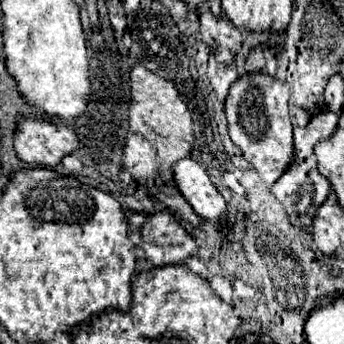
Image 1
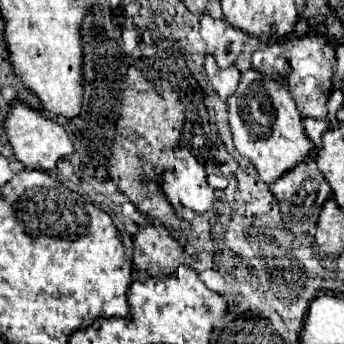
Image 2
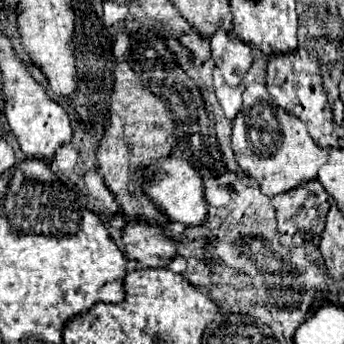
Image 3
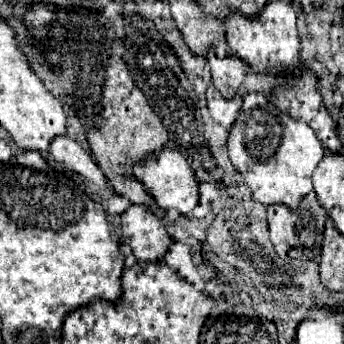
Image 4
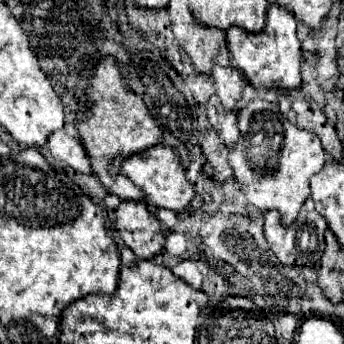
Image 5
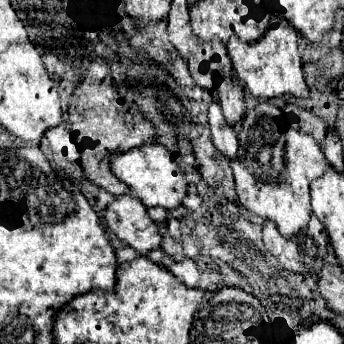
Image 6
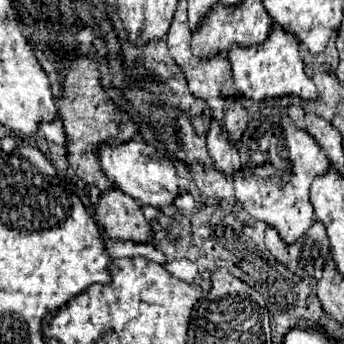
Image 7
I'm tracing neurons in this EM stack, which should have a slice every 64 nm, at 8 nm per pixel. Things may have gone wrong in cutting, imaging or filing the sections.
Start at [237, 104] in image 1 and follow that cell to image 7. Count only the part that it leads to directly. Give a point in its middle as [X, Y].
[275, 184]

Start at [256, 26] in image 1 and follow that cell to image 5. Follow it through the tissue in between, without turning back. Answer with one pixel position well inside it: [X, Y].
[271, 59]

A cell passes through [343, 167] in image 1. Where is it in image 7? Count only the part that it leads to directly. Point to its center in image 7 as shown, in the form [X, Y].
[343, 209]

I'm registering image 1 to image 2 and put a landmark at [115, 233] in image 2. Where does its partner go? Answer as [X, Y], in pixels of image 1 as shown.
[120, 218]

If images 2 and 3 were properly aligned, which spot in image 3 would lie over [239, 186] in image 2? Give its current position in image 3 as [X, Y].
[243, 197]

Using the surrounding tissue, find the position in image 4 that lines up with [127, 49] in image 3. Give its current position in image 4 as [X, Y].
[130, 43]

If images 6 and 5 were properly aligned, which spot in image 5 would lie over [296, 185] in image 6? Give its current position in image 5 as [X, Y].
[296, 185]

